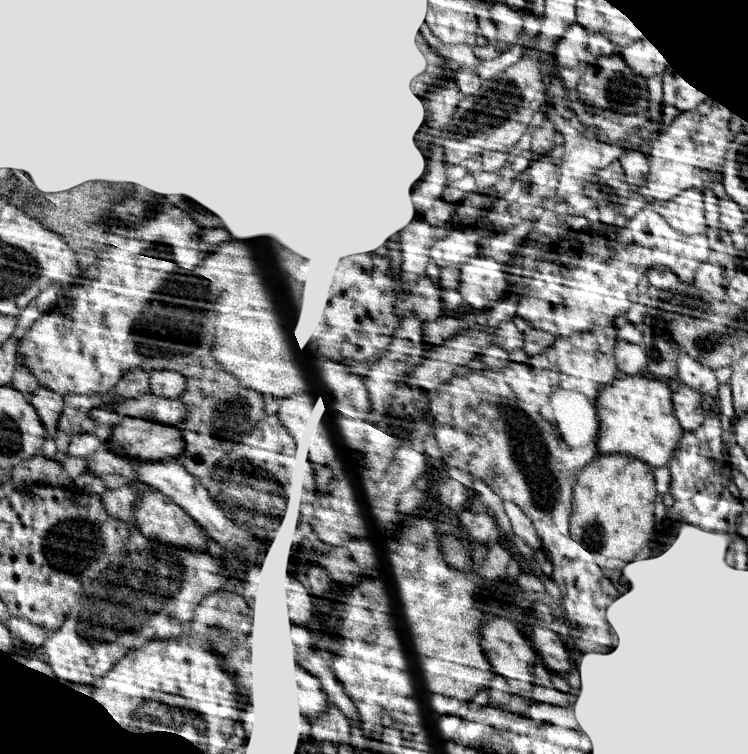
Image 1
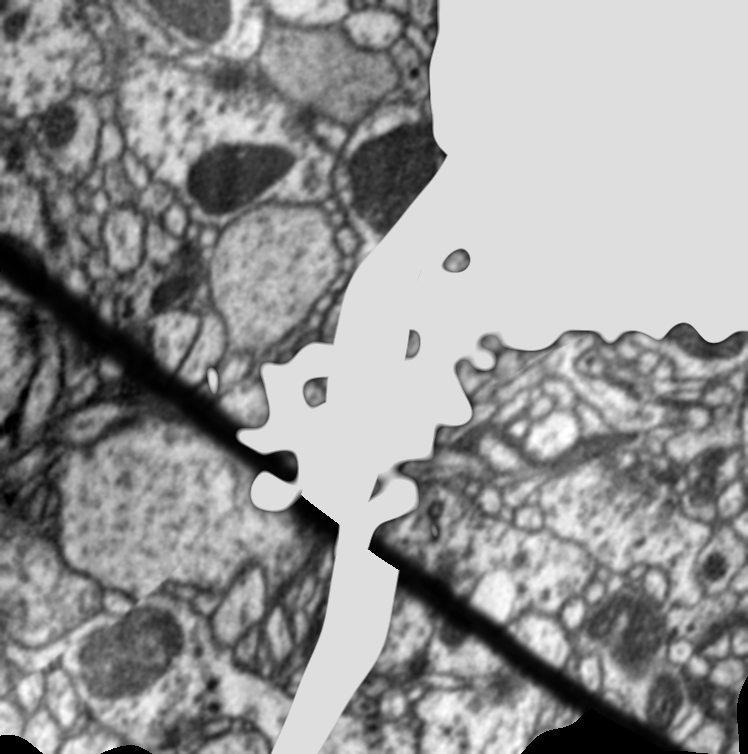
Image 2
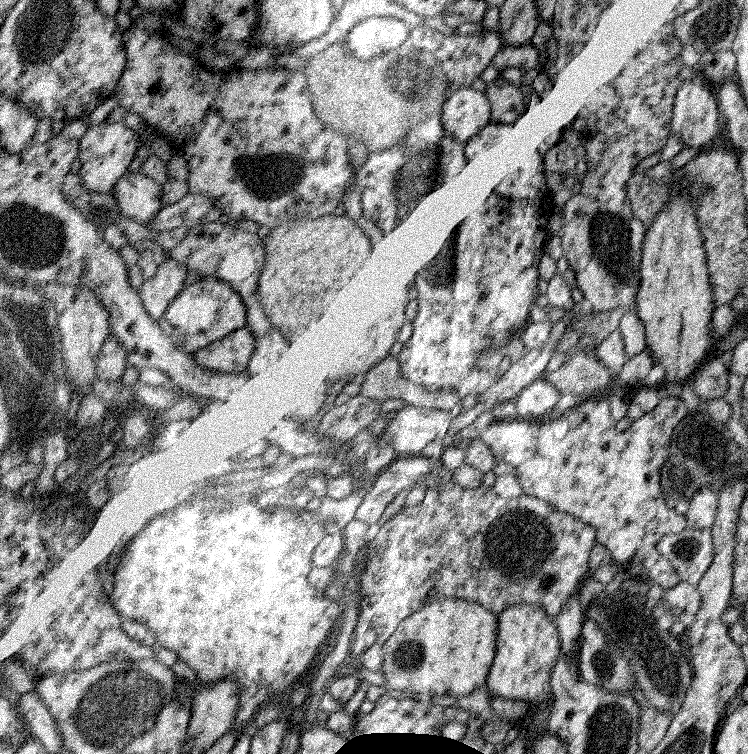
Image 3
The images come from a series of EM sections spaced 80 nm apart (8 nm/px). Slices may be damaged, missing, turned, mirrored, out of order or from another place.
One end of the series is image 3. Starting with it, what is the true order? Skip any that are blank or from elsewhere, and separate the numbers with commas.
3, 2, 1

